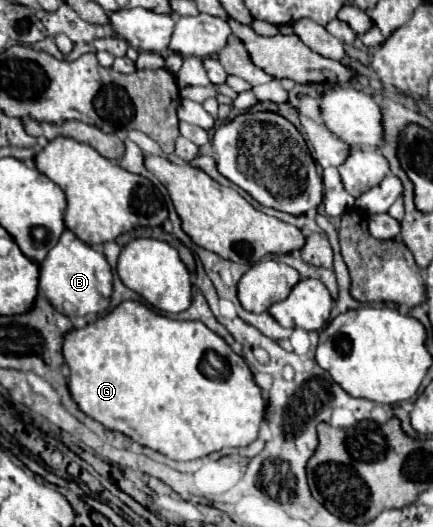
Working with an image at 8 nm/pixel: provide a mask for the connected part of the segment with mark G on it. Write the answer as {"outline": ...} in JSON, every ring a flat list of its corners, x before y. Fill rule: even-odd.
{"outline":[[122,302,120,306,116,306,110,313,100,316,96,322,84,326,84,328,76,328,72,332,68,332,64,336,64,346,62,346,66,364,70,368,70,378,68,378,68,388,72,398,78,402,80,410,84,414,88,414,90,418,98,420,100,424,104,424,104,428,108,430,116,430,126,434,128,438,132,438,134,442,148,446,156,452,162,452,164,456,172,458,172,460,196,460,196,458,204,458,212,452,218,452,222,448,242,448,252,444,258,438,258,430,262,420,266,418,266,408,268,402,262,396,260,386,254,382,252,370,246,364,246,360,238,354,234,354,234,350,226,344,226,340,222,336,218,336,216,332,212,332,208,326,200,324,200,322,190,322,190,320,172,320,168,316,162,316,154,310,150,310,148,306,144,306,142,302]]}

